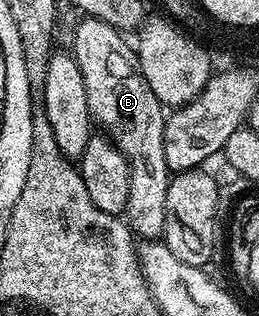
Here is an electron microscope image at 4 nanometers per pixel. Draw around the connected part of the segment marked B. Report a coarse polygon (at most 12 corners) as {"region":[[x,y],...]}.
{"region":[[106,21],[72,37],[93,124],[128,159],[126,222],[156,241],[166,108]]}

